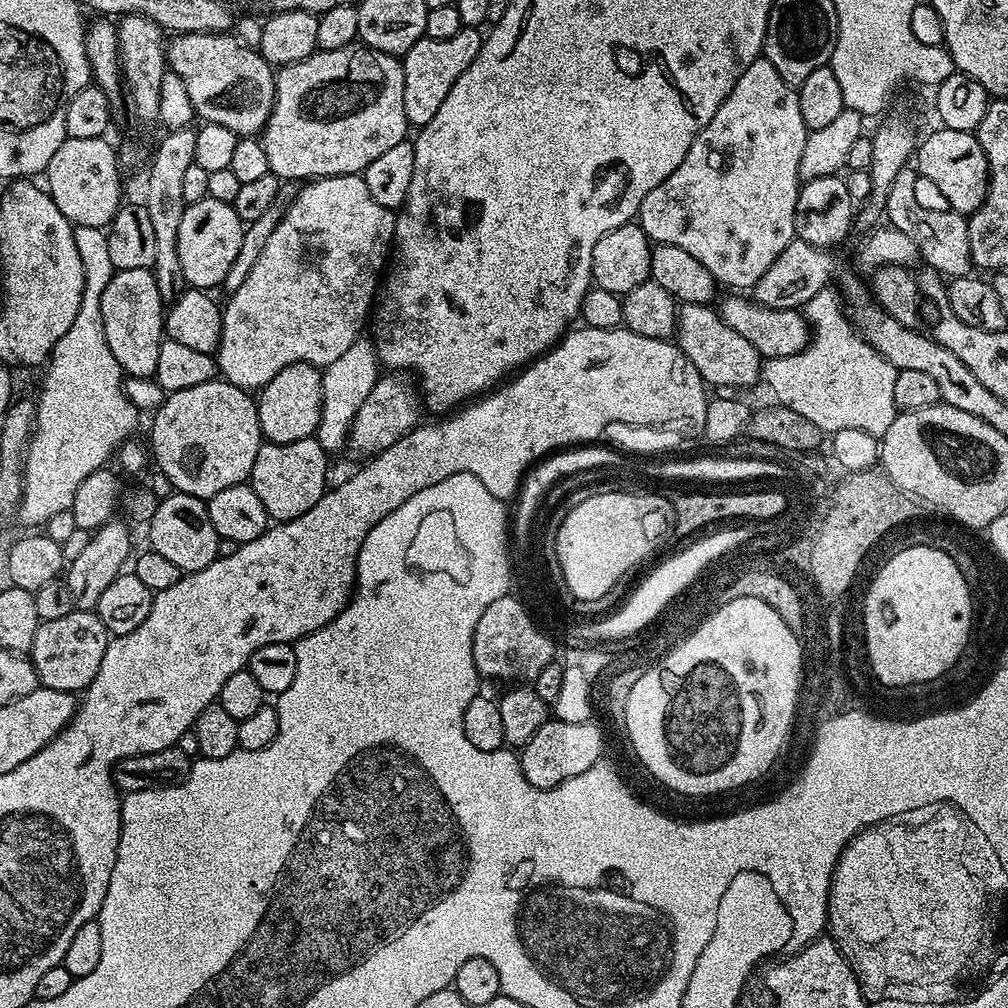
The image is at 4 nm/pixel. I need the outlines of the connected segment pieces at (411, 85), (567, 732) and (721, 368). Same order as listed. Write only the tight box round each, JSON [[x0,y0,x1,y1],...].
[[402,28,482,126],[518,718,606,788],[674,304,762,390]]

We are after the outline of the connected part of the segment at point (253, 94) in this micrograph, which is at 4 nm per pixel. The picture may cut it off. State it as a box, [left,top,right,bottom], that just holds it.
[166,32,276,137]

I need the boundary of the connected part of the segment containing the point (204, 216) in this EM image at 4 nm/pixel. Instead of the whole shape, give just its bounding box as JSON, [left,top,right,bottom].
[178,196,245,290]

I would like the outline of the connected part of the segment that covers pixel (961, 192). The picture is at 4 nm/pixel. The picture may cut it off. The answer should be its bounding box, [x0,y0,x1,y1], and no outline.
[914,126,988,214]

